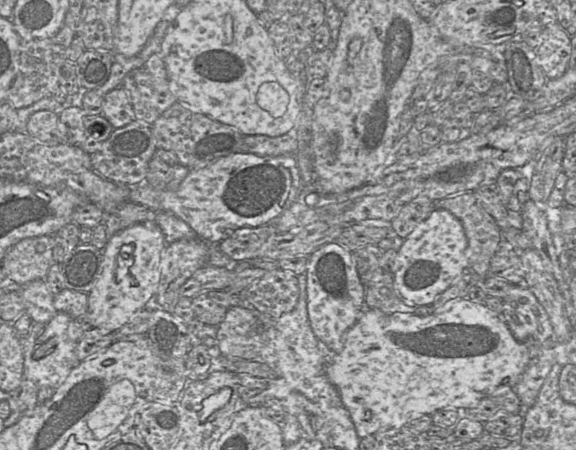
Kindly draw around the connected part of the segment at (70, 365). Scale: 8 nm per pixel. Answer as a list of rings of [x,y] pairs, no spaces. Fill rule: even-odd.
[[[57,312],[46,323],[33,323],[29,334],[23,341],[24,378],[35,383],[39,388],[48,386],[58,388],[72,369],[80,362],[76,357],[77,342],[67,335],[71,317],[64,312]]]

